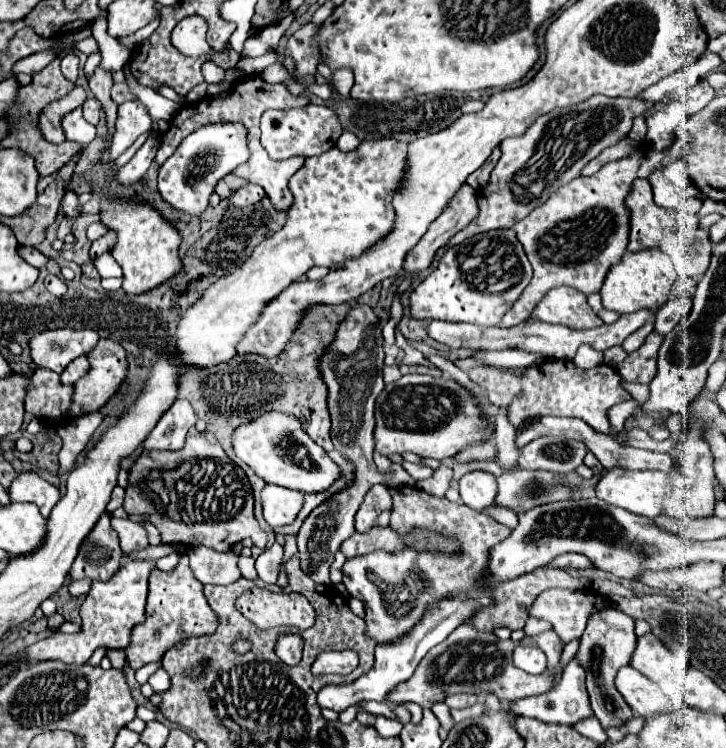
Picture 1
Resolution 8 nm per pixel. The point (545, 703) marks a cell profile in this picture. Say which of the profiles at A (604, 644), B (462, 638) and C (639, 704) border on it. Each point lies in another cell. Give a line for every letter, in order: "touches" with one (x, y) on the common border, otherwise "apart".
A: touches (585, 684)
B: touches (530, 696)
C: apart

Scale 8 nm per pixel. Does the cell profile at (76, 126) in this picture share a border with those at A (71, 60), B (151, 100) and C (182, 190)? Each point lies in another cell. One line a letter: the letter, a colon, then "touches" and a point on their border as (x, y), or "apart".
A: apart
B: apart
C: apart

